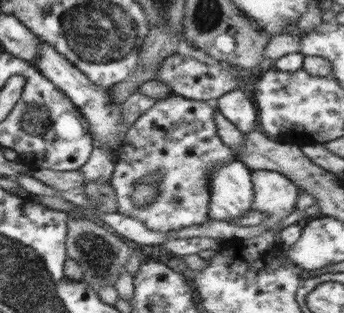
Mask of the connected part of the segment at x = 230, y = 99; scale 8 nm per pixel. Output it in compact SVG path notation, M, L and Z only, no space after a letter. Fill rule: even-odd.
M237 89L227 92L217 99L217 103L221 114L229 122L235 124L242 133L249 132L255 128L258 110L243 90Z

